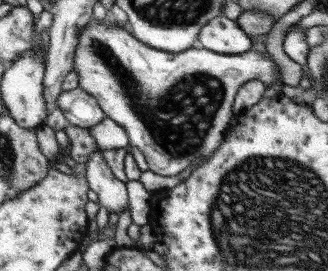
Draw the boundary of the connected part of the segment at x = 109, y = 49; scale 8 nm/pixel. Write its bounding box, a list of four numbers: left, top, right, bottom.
[74,19,287,177]

